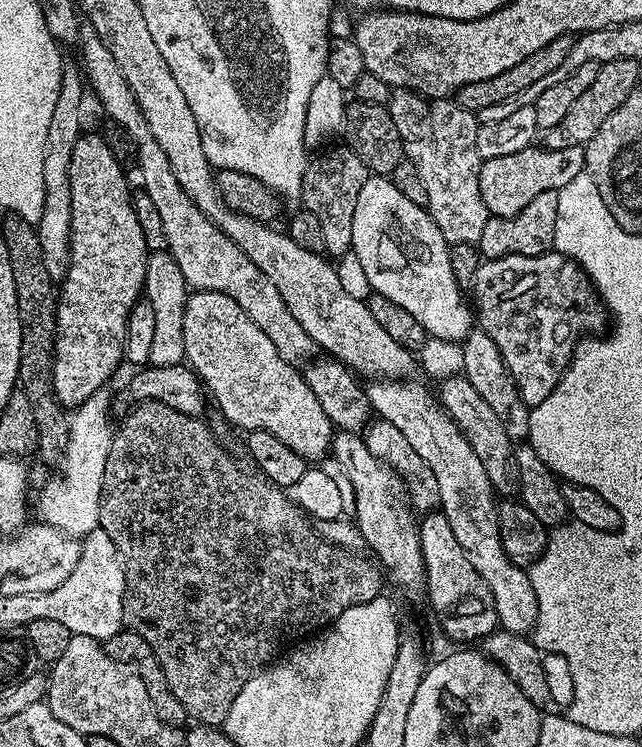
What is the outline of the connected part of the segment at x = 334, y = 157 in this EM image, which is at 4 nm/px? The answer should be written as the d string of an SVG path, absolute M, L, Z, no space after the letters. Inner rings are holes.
M347 146L336 148L333 152L324 152L317 160L316 157L309 159L306 170L302 174L299 203L306 210L310 210L310 214L318 217L326 242L324 252L329 257L339 258L352 250L354 206L358 202L358 193L367 182L369 175L362 158L358 158L358 154L354 154Z

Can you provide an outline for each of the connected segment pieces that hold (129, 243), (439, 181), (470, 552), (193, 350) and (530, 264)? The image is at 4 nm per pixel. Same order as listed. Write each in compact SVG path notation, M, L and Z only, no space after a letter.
M85 131L74 142L74 154L70 154L70 202L72 221L70 222L70 258L68 273L64 275L58 292L56 306L56 349L52 381L56 401L65 409L74 410L90 394L105 387L108 379L116 372L116 367L124 360L124 339L126 322L130 310L141 299L146 278L146 262L150 255L144 237L144 225L138 215L138 208L132 205L128 193L126 169L110 150L103 135Z
M395 89L386 107L394 121L394 126L398 129L405 157L414 162L422 182L425 183L426 207L438 230L442 232L444 240L450 246L479 243L490 213L486 210L478 183L483 160L477 150L477 130L480 125L477 115L458 106L454 100L440 98L429 102L425 97L407 89Z
M376 378L367 385L366 391L369 398L371 411L379 419L388 420L402 434L406 434L410 446L430 466L430 474L438 481L438 494L440 502L439 511L446 514L446 522L450 522L450 530L454 530L454 538L458 538L458 546L466 550L466 558L474 565L474 570L482 574L482 582L490 586L490 594L494 594L494 610L498 610L500 619L499 627L505 632L518 632L521 634L531 633L536 627L538 618L538 600L534 598L534 588L530 586L527 571L519 568L514 561L506 556L506 550L502 550L500 541L500 527L498 526L498 496L494 491L490 478L486 478L486 470L482 467L482 461L474 450L470 450L470 442L458 430L456 423L448 417L435 395L432 396L420 384L411 384L411 379L385 380Z
M193 291L186 302L182 334L186 341L184 358L187 367L200 377L211 399L212 396L216 399L221 414L234 427L244 428L245 433L264 428L274 434L274 438L286 442L294 454L309 462L320 462L323 456L327 457L331 453L334 427L314 391L304 380L303 371L281 358L278 350L274 350L274 342L262 334L262 329L254 323L250 314L246 314L246 310L242 310L242 306L238 306L238 302L234 302L234 298L226 298L226 294L217 292Z
M555 250L543 252L537 256L507 256L506 258L498 258L497 260L484 260L478 266L478 270L474 274L470 285L470 300L474 305L474 320L475 323L486 334L490 334L490 338L498 346L498 350L502 354L502 358L506 362L506 366L510 370L510 374L516 385L518 386L518 394L522 398L522 402L526 402L529 410L538 406L538 402L543 402L545 398L550 398L550 394L554 390L554 386L558 386L558 382L564 377L564 371L568 369L568 364L572 360L572 355L576 353L576 345L581 339L589 334L600 334L606 328L606 309L596 294L596 289L593 288L591 280L585 276L584 271L580 269L579 264L574 260L569 260L562 253Z

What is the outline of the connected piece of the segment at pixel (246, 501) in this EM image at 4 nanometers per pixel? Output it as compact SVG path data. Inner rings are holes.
M145 400L137 403L135 407L136 409L125 418L124 425L121 428L119 425L115 429L112 438L112 448L108 452L102 482L98 527L106 530L110 538L114 538L115 548L120 552L124 562L123 618L125 625L131 631L142 634L146 642L150 642L171 693L178 698L178 702L182 702L188 716L202 724L220 726L223 725L226 714L230 714L230 706L234 706L234 698L242 694L242 686L246 686L246 682L250 682L252 676L264 671L281 655L280 647L287 642L288 636L292 642L303 641L333 624L342 614L342 610L350 606L358 606L362 602L370 602L375 596L381 595L382 572L367 555L360 556L364 554L339 548L337 544L330 544L322 539L319 531L310 523L309 517L297 508L291 495L285 489L271 484L255 471L252 473L240 468L239 462L212 437L212 432L203 424L205 422L203 419L182 414L157 400ZM206 588L216 590L220 598L230 600L230 604L216 606L216 612L212 614L214 618L210 618L210 608L206 608Z

